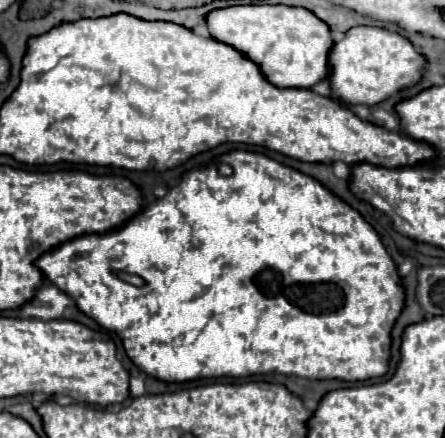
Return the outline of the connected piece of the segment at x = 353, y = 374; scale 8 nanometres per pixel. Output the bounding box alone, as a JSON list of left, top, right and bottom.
[35,150,405,382]

